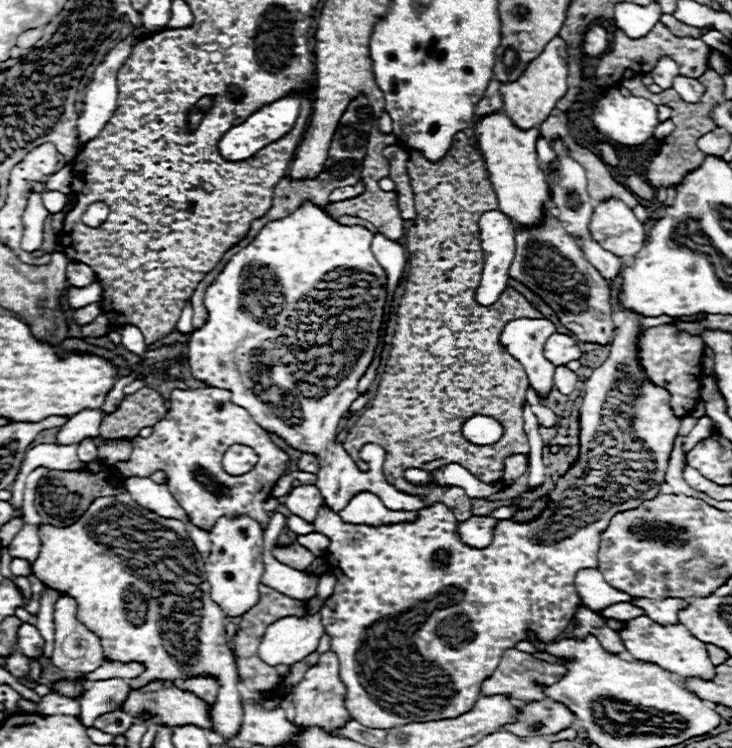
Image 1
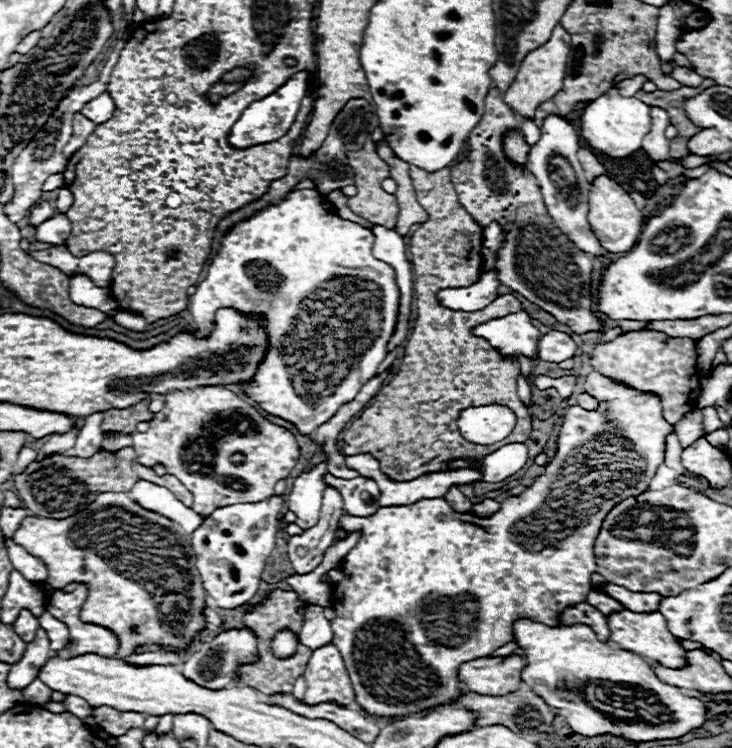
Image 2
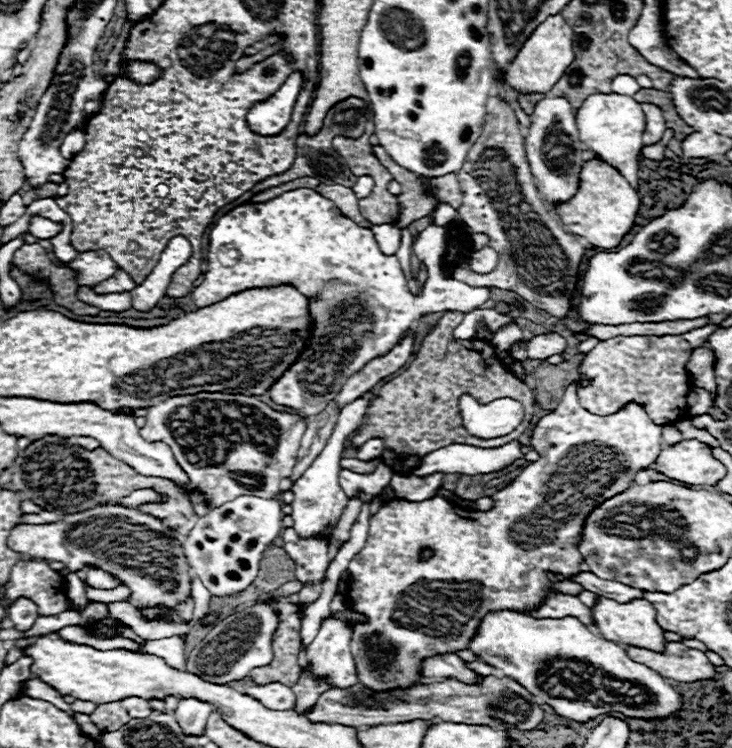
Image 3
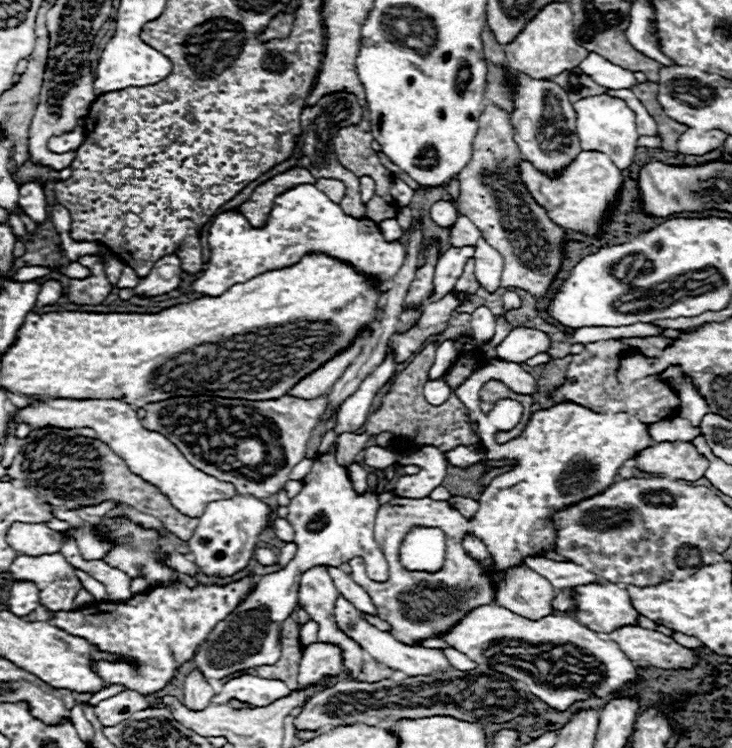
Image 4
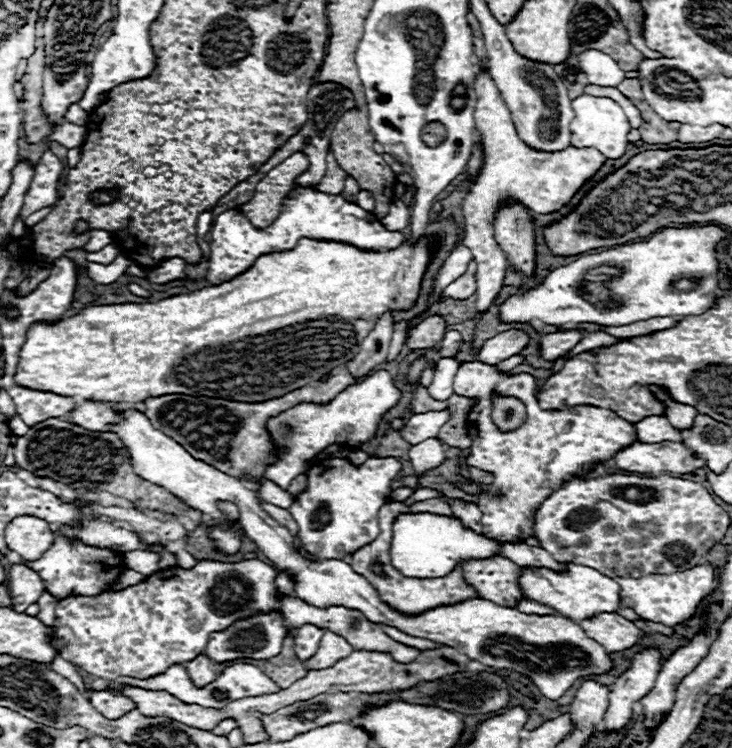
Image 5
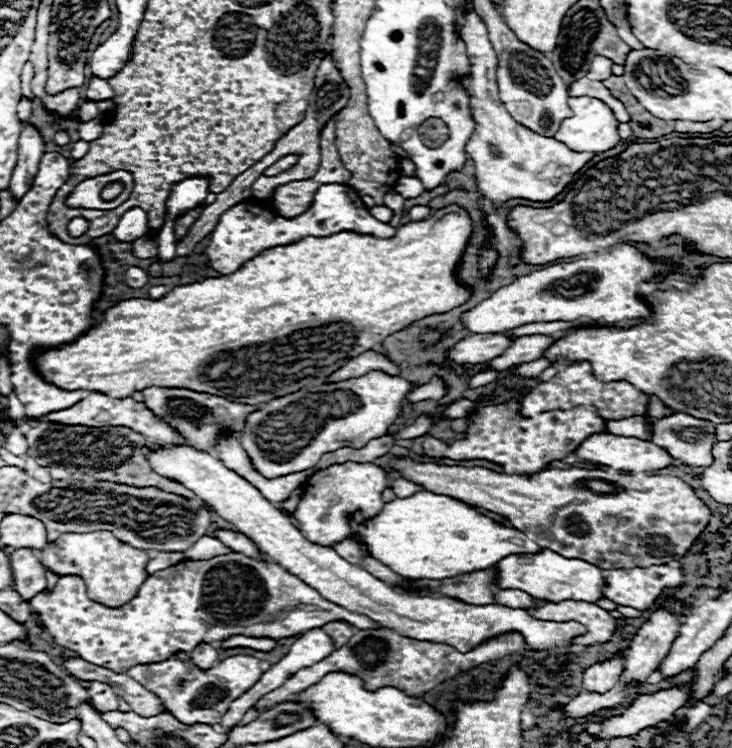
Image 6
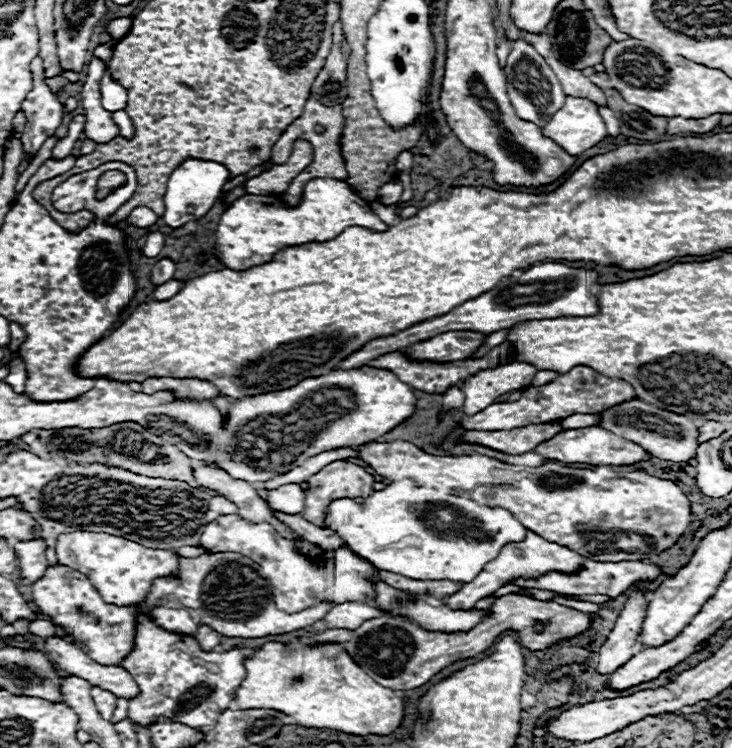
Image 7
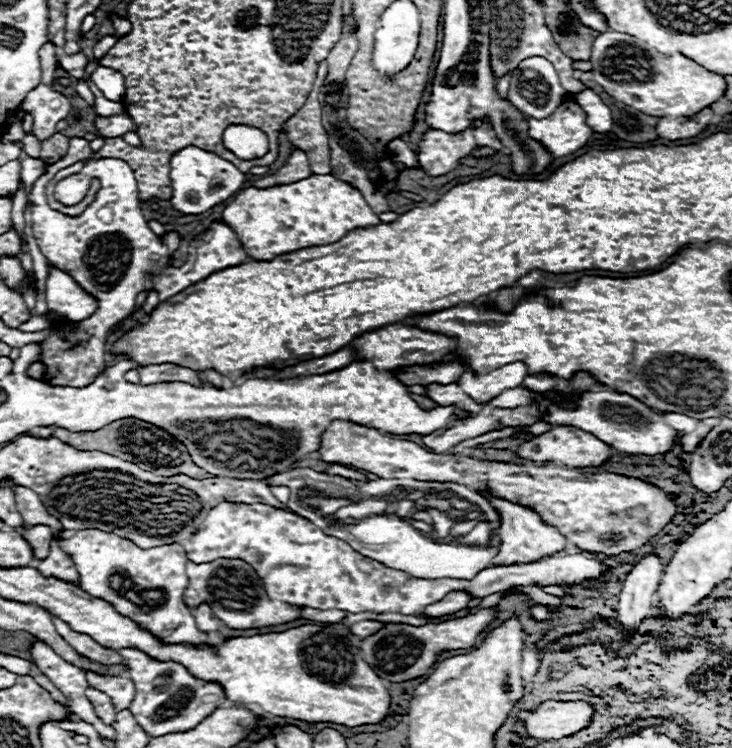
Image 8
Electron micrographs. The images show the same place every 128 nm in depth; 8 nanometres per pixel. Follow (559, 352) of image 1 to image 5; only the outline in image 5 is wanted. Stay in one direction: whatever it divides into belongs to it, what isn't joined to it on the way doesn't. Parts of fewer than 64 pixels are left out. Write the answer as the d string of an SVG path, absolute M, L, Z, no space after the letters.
M506 330L494 338L488 338L480 350L478 360L486 364L498 364L510 356L520 354L530 342L530 336L524 330Z

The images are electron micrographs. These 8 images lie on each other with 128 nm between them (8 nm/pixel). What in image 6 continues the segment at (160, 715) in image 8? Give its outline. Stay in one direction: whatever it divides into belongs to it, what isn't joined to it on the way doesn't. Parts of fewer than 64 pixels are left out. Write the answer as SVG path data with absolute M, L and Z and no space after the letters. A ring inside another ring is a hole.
M88 532L88 534L62 534L54 544L48 544L40 552L40 560L46 570L58 576L78 576L88 588L88 596L94 602L118 606L130 600L142 580L148 578L144 572L150 556L126 542L120 542L112 532ZM180 652L170 656L170 660L164 660L162 664L134 666L126 674L160 696L162 702L170 708L170 714L174 714L178 720L184 720L184 724L218 724L226 714L230 702L240 698L260 680L262 668L260 662L252 656L232 656L218 662L214 668L210 668L210 672L198 672L192 660Z

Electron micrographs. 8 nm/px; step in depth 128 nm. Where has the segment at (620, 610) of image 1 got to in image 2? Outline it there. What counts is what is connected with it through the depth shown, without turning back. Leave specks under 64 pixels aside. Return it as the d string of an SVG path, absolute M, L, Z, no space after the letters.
M590 592L590 596L586 598L586 602L592 604L594 608L598 608L604 616L610 616L614 610L616 610L616 612L618 612L618 610L624 610L624 606L618 604L614 598L602 596L602 594L598 594L598 592Z

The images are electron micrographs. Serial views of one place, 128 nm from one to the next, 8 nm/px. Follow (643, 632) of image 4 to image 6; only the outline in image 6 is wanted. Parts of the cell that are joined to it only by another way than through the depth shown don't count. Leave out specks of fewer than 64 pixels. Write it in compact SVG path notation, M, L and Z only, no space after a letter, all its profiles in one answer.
M562 602L546 604L536 610L528 610L532 616L542 616L542 620L574 620L586 626L586 636L574 640L574 648L604 644L616 634L616 618L612 618L604 608L588 602Z

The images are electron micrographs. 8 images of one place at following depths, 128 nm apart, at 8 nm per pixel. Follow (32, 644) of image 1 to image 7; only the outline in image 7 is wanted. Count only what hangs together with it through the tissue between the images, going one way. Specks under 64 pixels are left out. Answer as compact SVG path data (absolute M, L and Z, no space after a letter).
M28 540L16 542L16 556L20 566L20 576L26 582L36 582L46 572L46 556L44 556L44 540Z

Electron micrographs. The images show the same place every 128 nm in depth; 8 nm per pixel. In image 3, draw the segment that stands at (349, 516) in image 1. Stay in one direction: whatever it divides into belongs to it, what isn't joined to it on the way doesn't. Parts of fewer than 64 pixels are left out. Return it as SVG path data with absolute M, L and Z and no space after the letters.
M384 464L376 466L370 474L356 474L350 470L340 470L340 486L348 498L360 496L362 502L372 502L380 496L380 492L390 484L392 470Z

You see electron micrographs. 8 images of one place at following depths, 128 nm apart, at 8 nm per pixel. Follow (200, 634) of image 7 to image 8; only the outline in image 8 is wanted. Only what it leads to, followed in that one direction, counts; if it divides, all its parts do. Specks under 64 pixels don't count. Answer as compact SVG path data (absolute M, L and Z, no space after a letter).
M202 604L202 608L198 608L194 612L194 618L196 618L196 624L202 632L218 632L222 628L222 622L216 616L212 616L208 604Z

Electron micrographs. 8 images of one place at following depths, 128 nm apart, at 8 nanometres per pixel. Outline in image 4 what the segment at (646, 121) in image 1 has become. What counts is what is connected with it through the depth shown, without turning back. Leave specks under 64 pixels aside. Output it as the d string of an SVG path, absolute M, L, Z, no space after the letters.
M608 94L586 96L574 102L576 110L576 132L584 150L596 150L610 156L610 160L620 168L626 170L632 164L632 158L638 148L638 130L636 130L636 116L628 108L622 98L614 98Z

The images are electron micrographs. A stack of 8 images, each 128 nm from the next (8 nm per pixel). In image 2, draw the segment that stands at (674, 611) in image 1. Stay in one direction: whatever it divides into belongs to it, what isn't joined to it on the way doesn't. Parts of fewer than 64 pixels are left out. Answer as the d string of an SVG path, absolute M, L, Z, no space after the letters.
M608 584L606 592L608 592L608 596L618 600L620 604L624 604L632 612L656 612L658 604L662 600L662 596L656 594L656 592L652 592L652 594L648 594L648 592L630 592L630 590L626 590L618 584Z

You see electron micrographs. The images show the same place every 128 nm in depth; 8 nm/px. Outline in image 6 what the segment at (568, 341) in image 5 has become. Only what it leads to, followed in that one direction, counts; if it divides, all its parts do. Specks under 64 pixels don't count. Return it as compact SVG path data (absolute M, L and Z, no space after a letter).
M558 332L558 334L554 334L554 336L542 336L542 334L522 336L522 338L518 338L518 340L512 340L510 348L508 348L502 356L498 356L498 358L486 362L486 364L494 366L496 370L502 372L502 370L506 370L506 368L510 368L510 366L514 366L514 364L538 360L538 358L544 356L546 348L550 348L550 346L552 346L558 338L562 338L562 336L564 336L564 332Z

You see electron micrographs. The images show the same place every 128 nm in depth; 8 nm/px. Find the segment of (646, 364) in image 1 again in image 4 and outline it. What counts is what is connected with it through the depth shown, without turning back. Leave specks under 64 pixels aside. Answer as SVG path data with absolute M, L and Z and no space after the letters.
M650 336L650 338L618 338L618 340L600 340L586 344L586 348L580 354L572 356L572 362L568 364L566 382L556 390L556 398L576 402L580 406L586 406L600 414L618 414L618 412L634 412L642 422L652 424L670 416L676 416L680 398L678 394L660 380L660 374L640 378L632 384L618 384L616 372L620 366L622 352L638 350L646 358L658 358L674 340L666 336Z

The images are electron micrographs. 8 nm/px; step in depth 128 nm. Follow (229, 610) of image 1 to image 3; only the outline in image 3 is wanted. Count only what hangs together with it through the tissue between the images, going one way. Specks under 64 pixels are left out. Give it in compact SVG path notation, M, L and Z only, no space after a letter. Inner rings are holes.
M332 400L324 412L320 412L318 416L314 416L308 422L308 428L306 428L304 438L302 438L302 446L298 450L298 460L300 462L296 462L294 472L290 476L294 482L312 464L312 460L324 450L324 446L326 446L326 442L328 442L328 438L334 430L336 418L338 418L338 408L336 408L336 400ZM238 496L202 516L190 530L184 544L184 554L190 560L194 576L210 590L212 596L232 596L246 590L258 576L264 550L282 532L282 502L278 497L262 499Z

